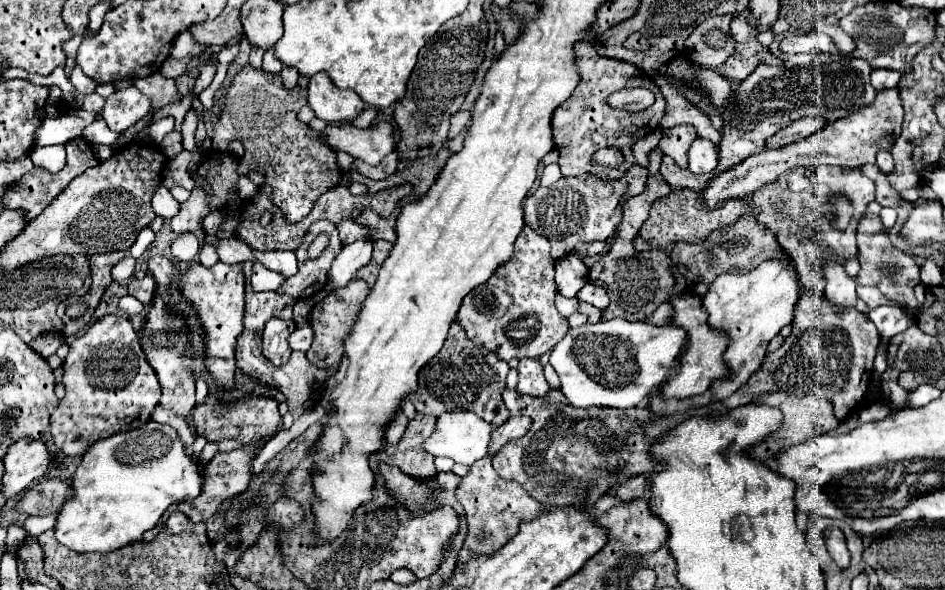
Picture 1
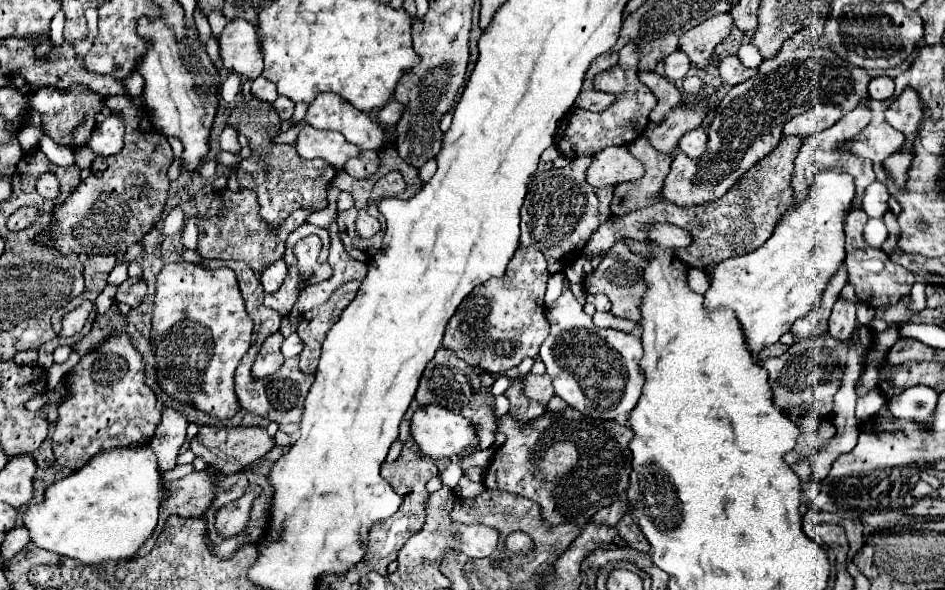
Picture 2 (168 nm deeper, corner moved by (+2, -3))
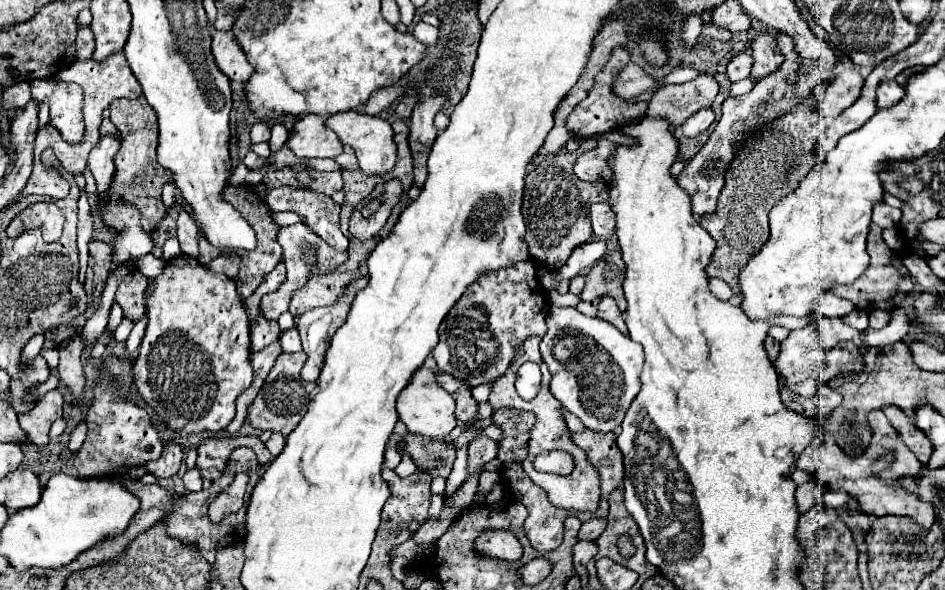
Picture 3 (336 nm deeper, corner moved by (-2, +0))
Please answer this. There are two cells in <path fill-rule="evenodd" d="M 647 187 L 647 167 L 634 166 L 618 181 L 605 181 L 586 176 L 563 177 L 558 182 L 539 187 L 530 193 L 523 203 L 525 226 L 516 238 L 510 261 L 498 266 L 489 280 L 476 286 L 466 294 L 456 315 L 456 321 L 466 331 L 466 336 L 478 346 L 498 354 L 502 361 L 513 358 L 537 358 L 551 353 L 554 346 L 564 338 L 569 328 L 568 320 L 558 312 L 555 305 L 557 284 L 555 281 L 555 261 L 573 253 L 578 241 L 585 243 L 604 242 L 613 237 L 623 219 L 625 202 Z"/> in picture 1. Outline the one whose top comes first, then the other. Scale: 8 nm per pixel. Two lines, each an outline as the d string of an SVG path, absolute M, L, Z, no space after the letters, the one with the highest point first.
M634 166L618 181L586 176L563 177L558 182L539 187L523 203L525 225L551 242L551 256L556 261L573 253L578 241L604 242L613 237L623 219L625 202L647 187L647 167Z
M525 225L516 238L510 261L498 266L489 280L466 294L456 321L471 341L498 354L502 361L540 359L542 354L551 353L570 329L568 320L554 306L556 295L551 242Z

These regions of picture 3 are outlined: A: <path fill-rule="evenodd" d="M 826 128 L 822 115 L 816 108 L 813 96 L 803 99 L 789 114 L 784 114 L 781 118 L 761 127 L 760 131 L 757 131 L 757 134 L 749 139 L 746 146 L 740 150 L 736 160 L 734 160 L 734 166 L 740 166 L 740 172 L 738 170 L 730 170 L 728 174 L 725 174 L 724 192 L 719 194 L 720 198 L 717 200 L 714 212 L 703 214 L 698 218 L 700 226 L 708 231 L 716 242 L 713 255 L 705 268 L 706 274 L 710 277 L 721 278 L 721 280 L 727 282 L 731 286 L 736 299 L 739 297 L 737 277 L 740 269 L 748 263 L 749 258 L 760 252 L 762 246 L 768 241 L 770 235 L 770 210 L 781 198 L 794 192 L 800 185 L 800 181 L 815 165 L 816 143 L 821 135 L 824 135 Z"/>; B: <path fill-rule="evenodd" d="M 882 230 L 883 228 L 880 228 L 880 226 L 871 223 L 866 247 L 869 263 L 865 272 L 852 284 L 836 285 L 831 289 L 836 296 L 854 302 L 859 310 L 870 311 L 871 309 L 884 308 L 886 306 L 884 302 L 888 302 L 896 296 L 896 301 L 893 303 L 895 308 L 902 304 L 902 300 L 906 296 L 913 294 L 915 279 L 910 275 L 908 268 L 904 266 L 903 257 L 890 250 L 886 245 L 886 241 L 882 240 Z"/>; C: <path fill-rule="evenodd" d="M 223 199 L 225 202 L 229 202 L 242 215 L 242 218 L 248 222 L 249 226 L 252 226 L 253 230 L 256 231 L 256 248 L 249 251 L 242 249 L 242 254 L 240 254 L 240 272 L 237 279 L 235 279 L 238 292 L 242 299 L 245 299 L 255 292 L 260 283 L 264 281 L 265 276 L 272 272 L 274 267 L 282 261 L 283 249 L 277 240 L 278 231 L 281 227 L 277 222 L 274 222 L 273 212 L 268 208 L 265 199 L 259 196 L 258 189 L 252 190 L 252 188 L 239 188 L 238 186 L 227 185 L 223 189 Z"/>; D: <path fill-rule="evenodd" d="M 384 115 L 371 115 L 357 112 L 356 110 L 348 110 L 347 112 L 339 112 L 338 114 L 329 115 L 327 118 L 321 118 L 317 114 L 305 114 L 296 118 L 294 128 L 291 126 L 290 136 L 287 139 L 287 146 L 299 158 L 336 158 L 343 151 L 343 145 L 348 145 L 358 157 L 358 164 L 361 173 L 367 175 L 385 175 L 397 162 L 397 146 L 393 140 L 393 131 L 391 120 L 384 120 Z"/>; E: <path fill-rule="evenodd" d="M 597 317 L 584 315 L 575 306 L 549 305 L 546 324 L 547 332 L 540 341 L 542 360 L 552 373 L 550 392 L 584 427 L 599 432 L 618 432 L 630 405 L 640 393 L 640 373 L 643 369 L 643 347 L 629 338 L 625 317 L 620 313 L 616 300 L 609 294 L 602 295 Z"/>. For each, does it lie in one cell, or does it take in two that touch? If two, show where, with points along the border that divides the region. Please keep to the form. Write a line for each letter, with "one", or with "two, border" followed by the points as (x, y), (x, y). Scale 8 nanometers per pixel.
A: one
B: one
C: one
D: two, border (324, 118), (324, 124), (335, 133), (342, 145)
E: two, border (597, 318), (609, 321), (624, 334), (628, 335)

